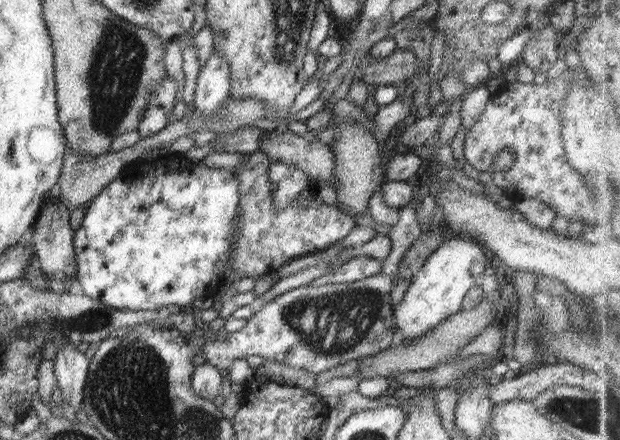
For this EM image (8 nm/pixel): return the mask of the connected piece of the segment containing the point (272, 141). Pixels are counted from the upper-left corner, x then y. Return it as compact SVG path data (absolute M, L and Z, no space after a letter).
M282 129L267 132L257 146L270 162L280 161L306 173L313 185L322 181L332 187L335 158L330 146L320 142L310 142L298 134Z

